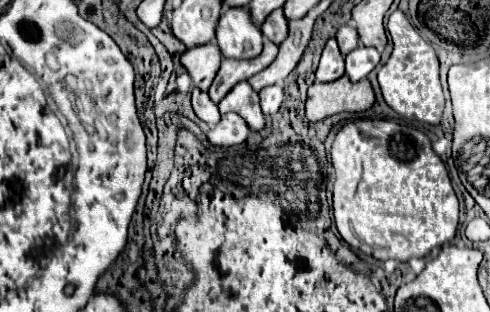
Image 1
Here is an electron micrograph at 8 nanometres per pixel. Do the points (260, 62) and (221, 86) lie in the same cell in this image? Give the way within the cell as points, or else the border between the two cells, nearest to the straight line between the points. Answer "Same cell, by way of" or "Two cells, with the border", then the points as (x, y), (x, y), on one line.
Same cell, by way of (228, 83)

